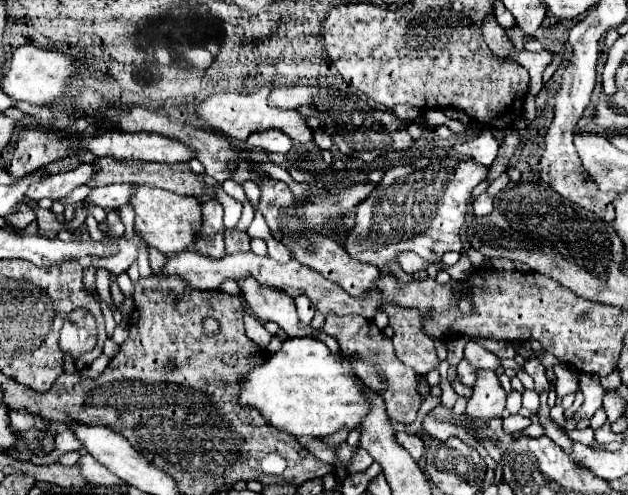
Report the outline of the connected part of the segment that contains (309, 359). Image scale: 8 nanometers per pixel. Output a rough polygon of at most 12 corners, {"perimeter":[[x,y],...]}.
{"perimeter":[[290,337],[240,379],[240,405],[296,437],[370,411],[348,357]]}

